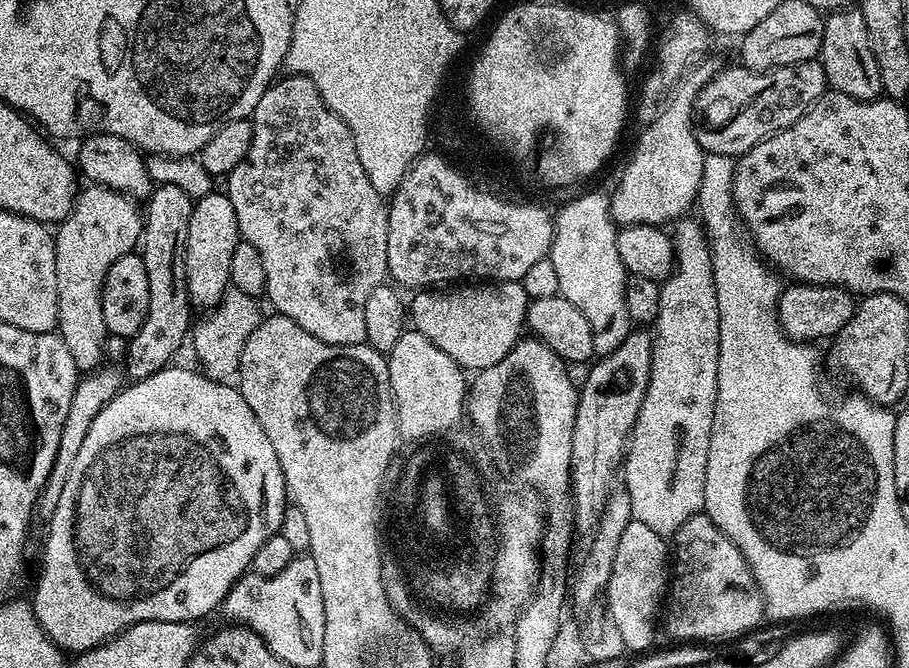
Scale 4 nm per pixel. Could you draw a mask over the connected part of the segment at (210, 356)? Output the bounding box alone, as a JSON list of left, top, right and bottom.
[190,287,262,382]

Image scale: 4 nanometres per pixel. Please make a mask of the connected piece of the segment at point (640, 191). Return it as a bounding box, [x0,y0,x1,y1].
[610,58,721,226]

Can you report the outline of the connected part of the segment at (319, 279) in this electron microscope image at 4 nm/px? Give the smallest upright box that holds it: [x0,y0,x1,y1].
[226,74,388,346]

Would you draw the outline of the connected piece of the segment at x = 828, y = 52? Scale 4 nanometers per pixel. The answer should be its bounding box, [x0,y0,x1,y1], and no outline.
[818,7,883,100]

